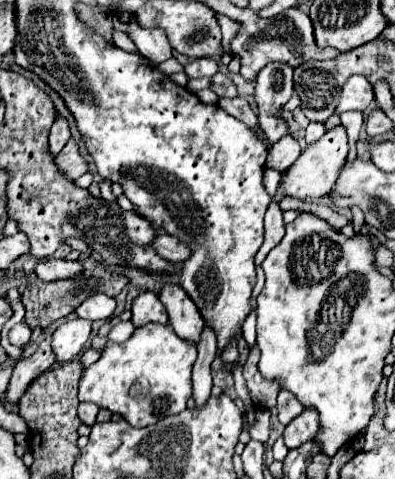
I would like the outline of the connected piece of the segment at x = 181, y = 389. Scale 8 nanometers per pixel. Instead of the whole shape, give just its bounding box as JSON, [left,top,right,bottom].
[79,324,197,428]

